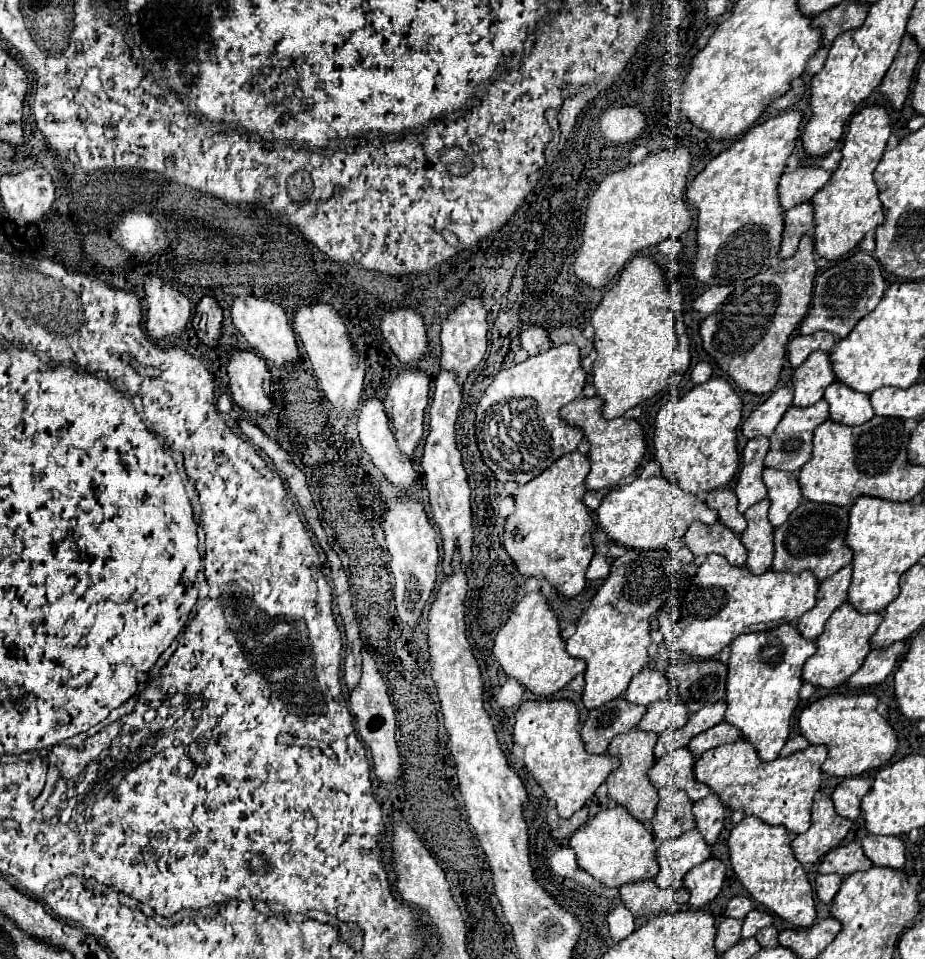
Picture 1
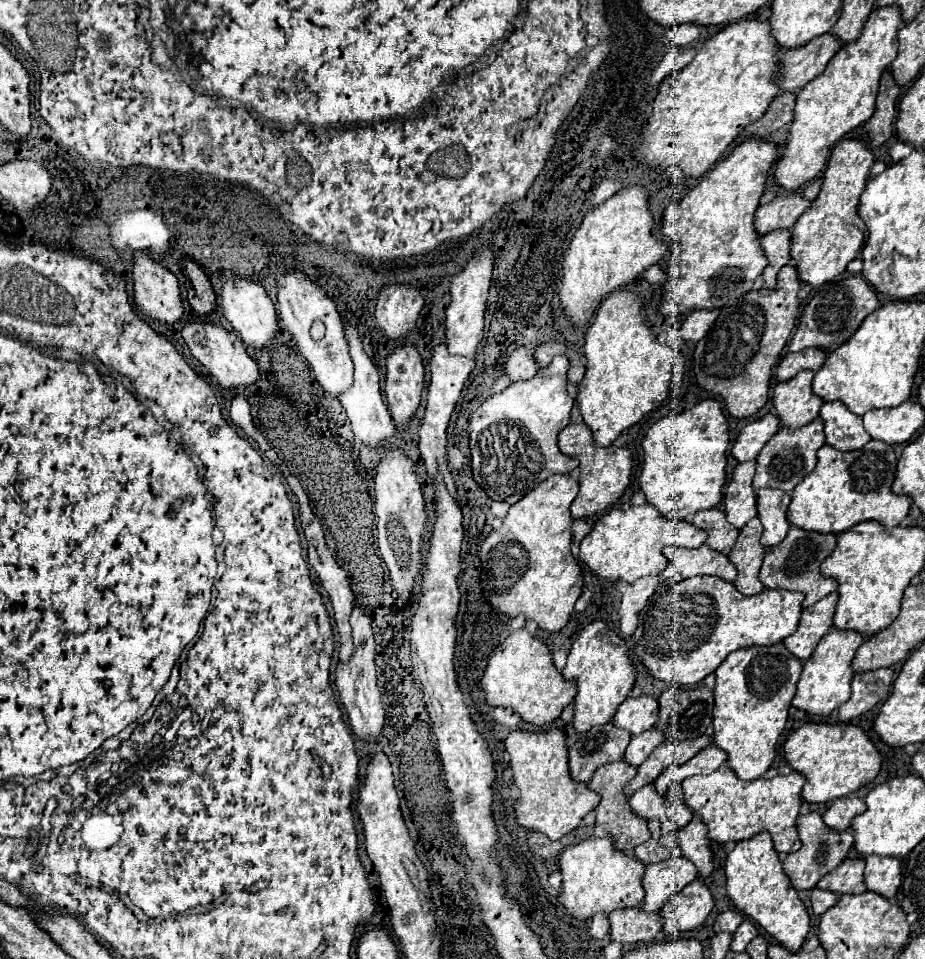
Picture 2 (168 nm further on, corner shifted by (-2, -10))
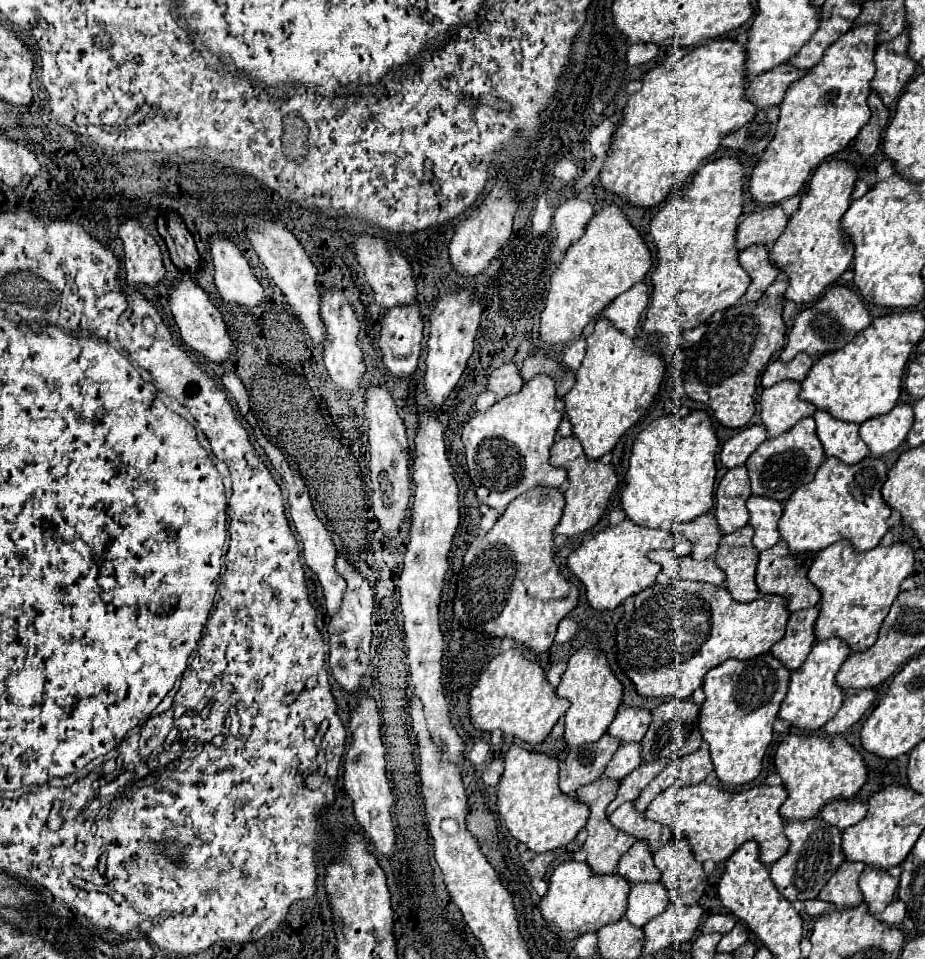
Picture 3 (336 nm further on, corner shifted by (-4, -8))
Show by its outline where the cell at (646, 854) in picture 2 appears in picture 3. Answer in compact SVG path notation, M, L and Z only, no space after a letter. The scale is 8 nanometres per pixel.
M638 840L620 860L616 872L624 878L634 882L656 882L660 880L660 872L654 866L652 852L646 844L646 840Z

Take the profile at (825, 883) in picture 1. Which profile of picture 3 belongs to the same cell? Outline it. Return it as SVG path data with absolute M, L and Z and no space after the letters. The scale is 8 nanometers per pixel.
M818 898L806 902L806 912L810 916L820 916L820 914L826 914L830 910L834 910L834 904L832 902L824 902L824 900L818 900Z

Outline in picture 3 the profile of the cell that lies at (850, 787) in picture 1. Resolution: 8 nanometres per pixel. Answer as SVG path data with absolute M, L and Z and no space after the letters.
M834 800L826 804L818 816L822 816L824 822L844 830L866 816L866 804L856 800Z

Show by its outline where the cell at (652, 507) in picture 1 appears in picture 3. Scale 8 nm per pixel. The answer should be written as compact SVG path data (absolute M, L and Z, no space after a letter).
M628 518L616 526L606 526L602 532L598 532L594 538L582 542L568 558L568 568L584 582L588 592L588 602L596 610L612 610L620 602L624 602L628 596L638 594L638 590L648 588L658 572L662 570L660 564L648 560L648 552L656 548L676 548L682 556L690 554L692 544L668 530L662 528L644 528Z

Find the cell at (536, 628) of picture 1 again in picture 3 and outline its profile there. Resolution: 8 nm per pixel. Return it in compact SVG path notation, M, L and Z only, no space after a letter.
M518 648L494 656L480 674L476 688L470 692L470 716L476 728L486 732L500 728L504 734L514 734L530 744L542 742L568 706L568 698L556 694L556 688L546 680L542 666L528 660Z

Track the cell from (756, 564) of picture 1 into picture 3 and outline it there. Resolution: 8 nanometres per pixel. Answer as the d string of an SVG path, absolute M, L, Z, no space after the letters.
M750 524L732 534L724 534L718 554L714 556L714 562L728 576L728 592L738 602L752 602L760 596L760 590L754 580L760 552L752 546L752 536L754 528Z

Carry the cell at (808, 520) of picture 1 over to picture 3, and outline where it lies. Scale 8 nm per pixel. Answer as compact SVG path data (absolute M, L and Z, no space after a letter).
M780 540L770 550L760 552L760 562L758 562L758 568L756 568L758 590L762 594L782 594L782 596L788 596L790 598L790 602L788 602L788 610L790 612L816 606L820 602L820 590L806 576L808 574L808 566L810 566L812 560L814 560L812 552L804 554L804 558L802 558L802 554L790 554L790 548L786 546L786 542Z

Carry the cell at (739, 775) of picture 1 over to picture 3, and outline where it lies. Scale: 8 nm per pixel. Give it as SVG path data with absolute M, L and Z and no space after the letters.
M694 784L694 786L670 786L660 796L650 802L646 816L660 824L668 824L676 836L686 836L692 844L694 854L700 862L714 860L716 864L728 858L744 842L756 840L760 844L760 858L764 864L780 860L790 842L784 834L784 818L780 816L780 806L786 800L788 790L780 786L752 786L742 792L728 792L714 784Z

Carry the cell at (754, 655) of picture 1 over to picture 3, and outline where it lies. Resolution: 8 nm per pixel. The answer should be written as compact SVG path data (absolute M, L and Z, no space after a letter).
M772 652L748 662L730 658L704 676L706 700L700 710L700 732L710 746L714 772L728 786L748 784L762 770L762 758L774 738L774 720L788 694L790 670Z

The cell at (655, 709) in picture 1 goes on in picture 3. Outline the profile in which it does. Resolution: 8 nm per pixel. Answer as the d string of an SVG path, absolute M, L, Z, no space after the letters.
M624 742L624 744L620 744L620 748L612 756L610 764L606 766L604 776L622 780L640 766L640 760L642 760L642 744L640 742Z

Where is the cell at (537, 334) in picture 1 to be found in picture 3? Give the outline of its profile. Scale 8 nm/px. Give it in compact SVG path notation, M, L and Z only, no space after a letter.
M512 362L496 368L488 378L488 390L496 392L498 398L504 398L508 394L516 394L522 386L524 386L524 380L520 376L520 370Z

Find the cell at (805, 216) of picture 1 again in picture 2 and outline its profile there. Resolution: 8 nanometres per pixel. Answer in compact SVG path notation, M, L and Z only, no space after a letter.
M790 230L768 232L760 238L764 254L768 256L768 268L764 268L764 288L774 288L776 274L782 266L790 262Z

